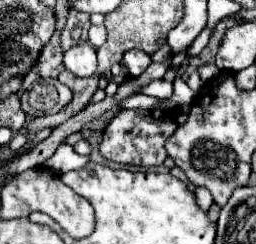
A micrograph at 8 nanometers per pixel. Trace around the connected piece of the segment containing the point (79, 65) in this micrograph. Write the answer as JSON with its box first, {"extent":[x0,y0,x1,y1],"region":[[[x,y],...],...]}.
{"extent":[64,44,96,78],"region":[[[80,44],[64,52],[64,66],[78,78],[90,78],[96,74],[96,48]]]}

